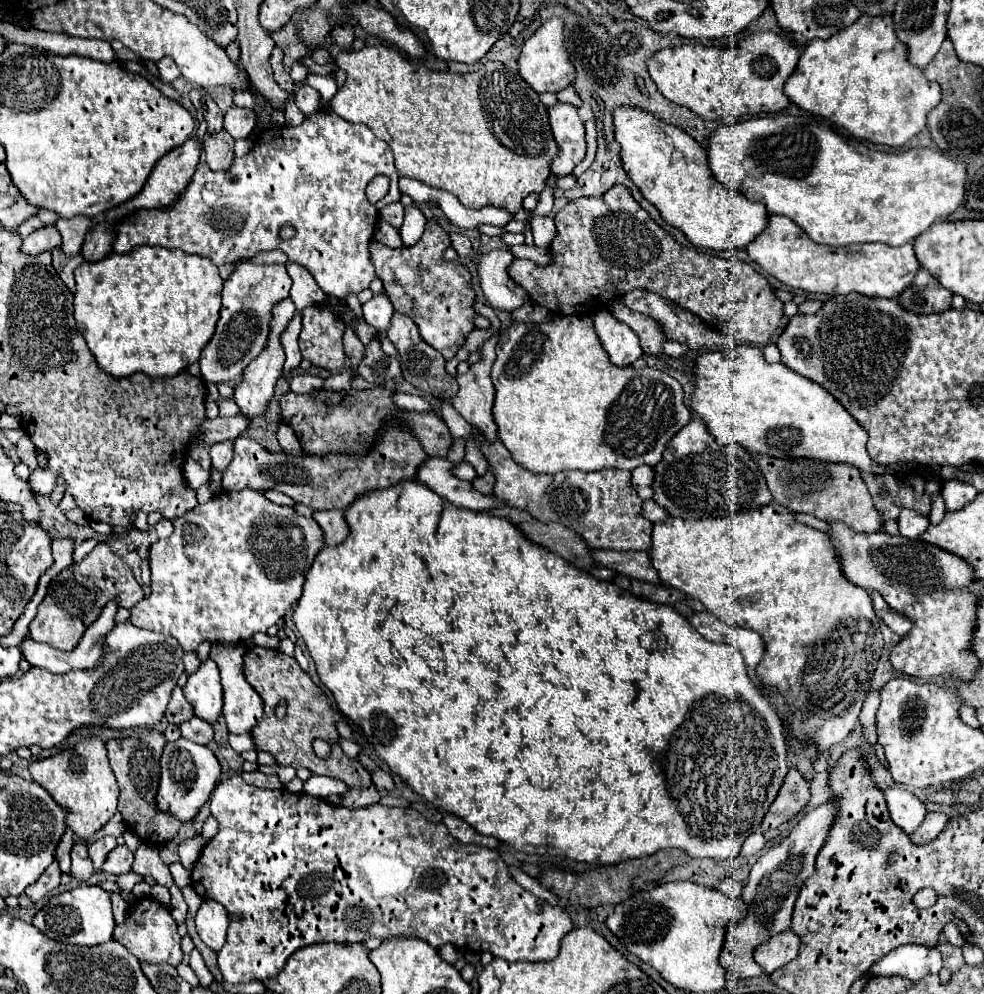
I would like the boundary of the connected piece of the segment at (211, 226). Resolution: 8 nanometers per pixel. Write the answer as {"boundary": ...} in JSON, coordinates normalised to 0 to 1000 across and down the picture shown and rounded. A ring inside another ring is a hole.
{"boundary":[[[325,111],[301,129],[278,127],[268,131],[258,149],[250,157],[238,159],[232,171],[217,173],[213,167],[203,165],[187,197],[173,211],[140,211],[122,221],[118,225],[118,241],[114,249],[120,256],[130,256],[146,245],[179,249],[191,256],[209,258],[220,268],[248,264],[266,252],[285,249],[295,258],[295,264],[305,266],[317,276],[329,296],[350,302],[354,296],[372,292],[380,280],[374,245],[380,237],[384,213],[409,197],[404,179],[398,149],[390,145],[390,141],[384,141],[378,131],[368,125],[356,125],[335,111]],[[384,175],[394,177],[396,191],[386,203],[376,205],[372,199],[372,187]],[[287,225],[297,225],[301,229],[301,235],[295,241],[285,241],[283,233]]]}

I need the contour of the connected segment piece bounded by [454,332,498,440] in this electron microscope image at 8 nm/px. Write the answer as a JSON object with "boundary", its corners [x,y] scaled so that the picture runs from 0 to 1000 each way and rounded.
{"boundary":[[[502,334],[488,350],[490,362],[478,368],[478,372],[465,378],[465,396],[461,398],[461,412],[480,429],[486,429],[496,443],[502,443],[504,425],[500,421],[500,404],[502,404],[502,388],[498,382],[498,370],[504,360],[504,344],[506,334]]]}

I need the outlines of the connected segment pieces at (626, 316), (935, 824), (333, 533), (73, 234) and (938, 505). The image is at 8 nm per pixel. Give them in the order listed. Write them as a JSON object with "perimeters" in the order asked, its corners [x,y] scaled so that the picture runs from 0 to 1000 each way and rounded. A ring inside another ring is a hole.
{"perimeters":[[[[627,300],[620,306],[621,315],[626,322],[638,326],[650,340],[650,348],[657,356],[673,356],[671,346],[675,344],[675,338],[671,336],[671,328],[663,324],[663,320],[654,320],[652,316],[642,316],[642,312],[634,312],[634,305]]],[[[945,817],[945,819],[939,823],[939,827],[935,829],[935,833],[925,839],[925,845],[927,845],[929,849],[933,849],[933,851],[935,851],[935,849],[943,849],[943,847],[951,845],[951,841],[959,835],[961,827],[963,827],[963,821],[961,821],[961,819]]],[[[339,511],[339,513],[329,513],[329,515],[319,515],[319,523],[329,533],[331,549],[341,549],[350,545],[352,539],[356,537],[356,531],[350,521],[350,513]]],[[[75,217],[71,221],[61,219],[57,223],[57,229],[63,235],[63,254],[79,256],[83,241],[85,241],[87,233],[91,231],[91,227],[93,227],[93,221],[85,219],[85,217]]],[[[951,497],[951,499],[947,501],[947,511],[945,511],[943,521],[945,521],[945,525],[947,525],[947,527],[953,527],[953,525],[959,521],[959,517],[961,517],[959,501],[957,501],[957,497]]]]}

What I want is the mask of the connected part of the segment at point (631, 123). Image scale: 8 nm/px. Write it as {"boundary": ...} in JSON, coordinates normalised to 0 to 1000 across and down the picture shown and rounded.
{"boundary":[[[628,107],[622,113],[624,121],[624,139],[630,147],[630,161],[632,169],[640,177],[640,181],[648,187],[654,199],[659,199],[661,205],[667,207],[671,217],[687,227],[705,247],[722,249],[722,252],[742,252],[742,249],[756,249],[780,223],[780,215],[776,207],[770,203],[758,201],[754,195],[746,195],[742,191],[736,191],[726,179],[724,173],[720,173],[717,165],[717,151],[697,133],[691,133],[687,127],[677,125],[671,119],[665,119],[661,113],[654,113],[646,107]]]}

